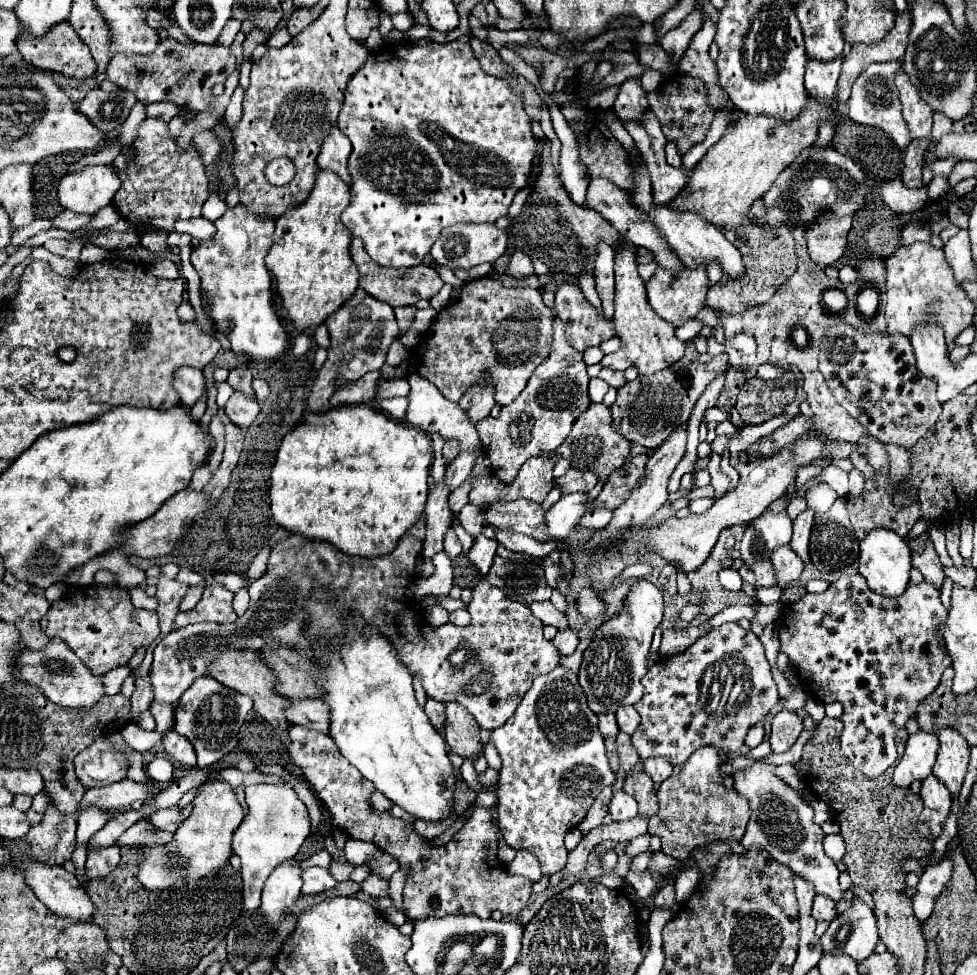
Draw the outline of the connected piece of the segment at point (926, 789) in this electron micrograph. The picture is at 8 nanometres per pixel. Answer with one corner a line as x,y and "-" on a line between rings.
928,775
922,781
920,797
922,797
924,809
922,809
920,817
918,817
916,829
928,841
936,841
942,835
942,821
950,813
952,795
950,795
950,791
946,787
942,787
942,783
934,775

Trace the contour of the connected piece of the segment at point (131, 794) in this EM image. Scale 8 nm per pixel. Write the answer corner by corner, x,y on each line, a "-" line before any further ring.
122,779
122,781
116,781
112,785
106,785
106,787
92,787
92,789
86,789
84,793
84,799
80,803
80,809
88,807
88,805
94,805
94,807
100,807
100,809
126,809
130,807
132,803
136,801
146,801
154,791
158,791
160,787
156,783
148,783
148,785
142,785
142,783
136,783
136,781
130,781
130,779

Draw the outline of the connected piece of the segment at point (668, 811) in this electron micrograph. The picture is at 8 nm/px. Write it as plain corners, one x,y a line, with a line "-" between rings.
700,747
690,755
688,763
674,767
672,775
658,787
660,811
648,823
648,833
662,839
662,851
676,859
688,859
692,849
714,839
742,841
744,829
750,819
750,805
732,789
724,787
718,773
718,749

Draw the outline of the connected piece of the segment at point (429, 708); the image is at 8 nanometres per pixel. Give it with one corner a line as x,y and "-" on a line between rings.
428,699
428,701
426,701
426,705
424,705
424,711
426,711
426,715
428,715
430,723
432,723
438,731
442,731
442,729
444,729
444,721
446,721
444,703
434,701
434,699

